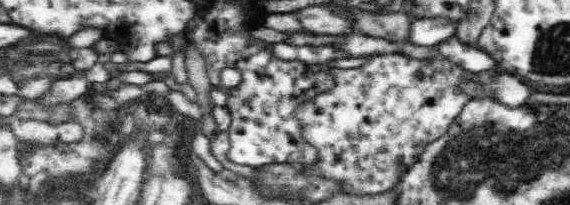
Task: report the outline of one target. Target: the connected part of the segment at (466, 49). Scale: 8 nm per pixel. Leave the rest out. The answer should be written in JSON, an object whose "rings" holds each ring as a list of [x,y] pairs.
{"rings":[[[450,37],[437,45],[439,53],[450,60],[450,62],[459,65],[464,71],[472,73],[482,73],[490,71],[498,66],[487,52],[484,52],[474,44],[463,43],[458,37]]]}

